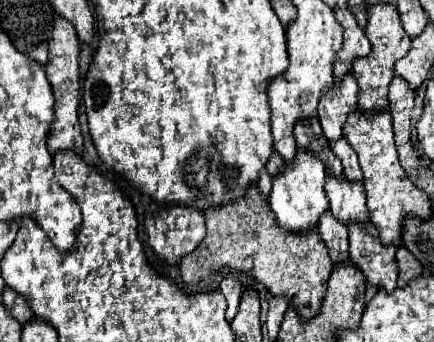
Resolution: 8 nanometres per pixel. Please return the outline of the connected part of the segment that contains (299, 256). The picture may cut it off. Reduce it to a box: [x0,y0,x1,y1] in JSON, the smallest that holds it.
[180,185,334,321]

